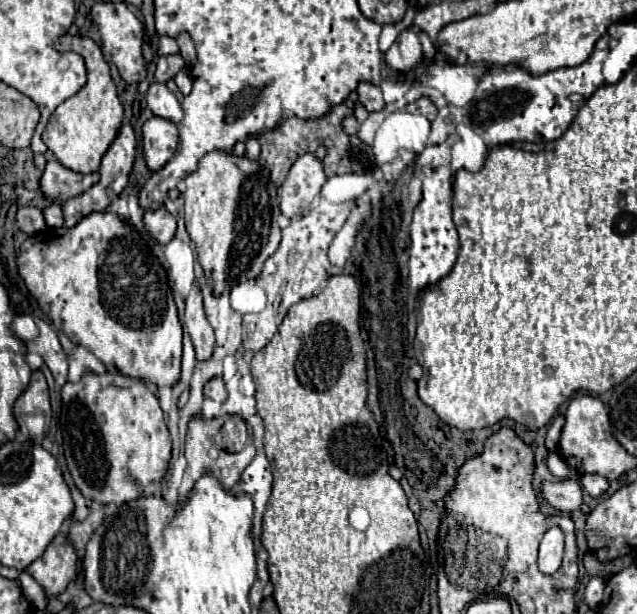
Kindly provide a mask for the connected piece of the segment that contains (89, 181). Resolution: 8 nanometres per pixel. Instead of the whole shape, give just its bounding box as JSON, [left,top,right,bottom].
[41,157,99,201]

